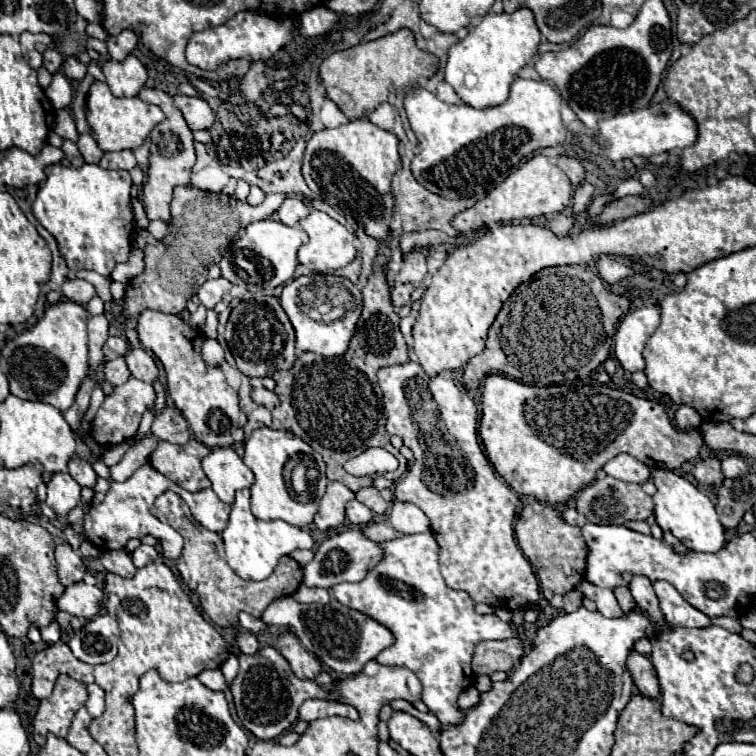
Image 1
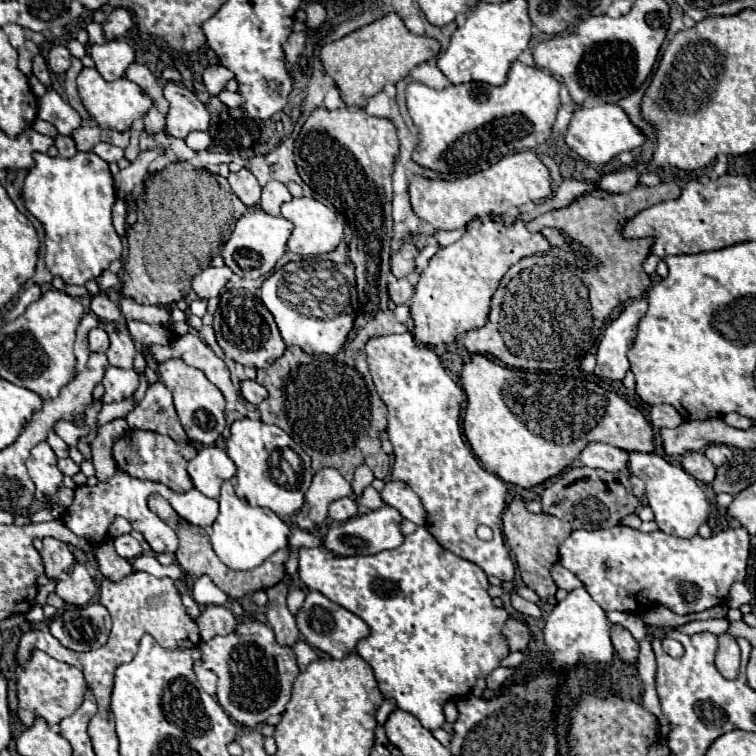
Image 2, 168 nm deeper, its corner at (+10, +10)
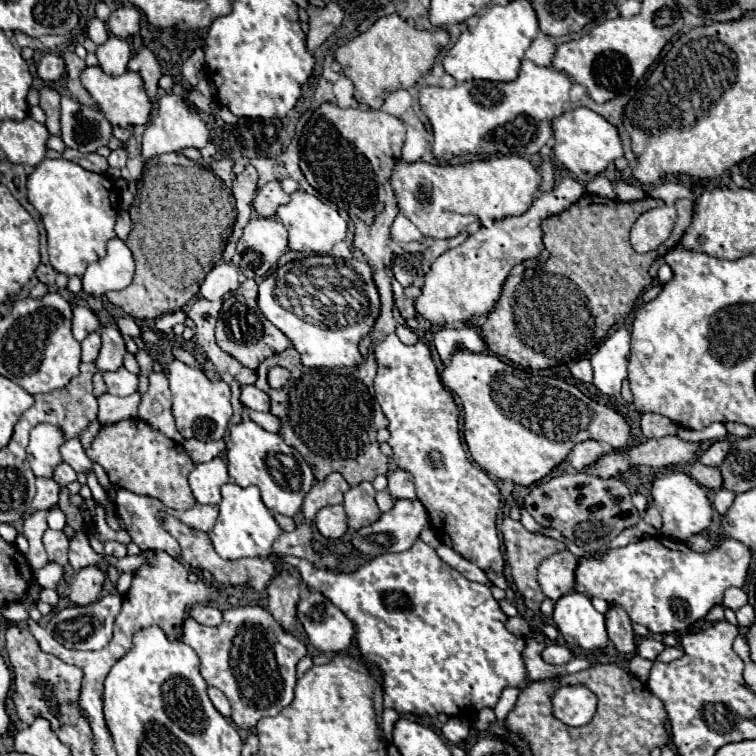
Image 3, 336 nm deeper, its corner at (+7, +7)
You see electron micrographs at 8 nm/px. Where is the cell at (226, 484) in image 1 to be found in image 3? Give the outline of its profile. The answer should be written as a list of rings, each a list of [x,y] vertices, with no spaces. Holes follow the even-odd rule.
[[[214,458],[208,464],[196,464],[196,468],[188,476],[188,484],[192,488],[194,498],[200,504],[220,504],[220,488],[230,482],[226,464],[222,458]]]

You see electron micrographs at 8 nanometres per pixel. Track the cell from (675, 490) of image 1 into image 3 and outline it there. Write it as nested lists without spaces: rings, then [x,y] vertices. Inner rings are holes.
[[[684,472],[658,474],[652,482],[652,500],[664,518],[662,534],[676,542],[686,542],[690,536],[700,534],[702,530],[706,530],[710,526],[714,508],[708,498],[708,490]]]

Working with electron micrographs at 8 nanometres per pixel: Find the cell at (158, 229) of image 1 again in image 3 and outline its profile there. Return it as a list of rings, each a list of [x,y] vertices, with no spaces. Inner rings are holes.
[[[122,210],[122,212],[118,214],[118,220],[116,220],[116,226],[114,226],[114,232],[116,232],[116,236],[118,236],[120,240],[126,240],[128,234],[130,234],[130,230],[132,230],[132,220],[130,220],[128,212]]]

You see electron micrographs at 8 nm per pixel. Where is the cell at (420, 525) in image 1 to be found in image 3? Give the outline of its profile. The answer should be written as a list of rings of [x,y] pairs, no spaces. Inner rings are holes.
[[[396,468],[394,472],[390,472],[388,474],[388,492],[392,494],[394,500],[400,500],[400,498],[416,500],[412,474],[410,472],[404,472],[402,468]]]

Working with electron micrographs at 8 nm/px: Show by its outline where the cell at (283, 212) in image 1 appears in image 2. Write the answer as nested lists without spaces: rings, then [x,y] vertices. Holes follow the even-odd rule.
[[[269,181],[265,187],[263,187],[263,193],[261,193],[261,209],[273,217],[277,217],[281,211],[281,205],[291,201],[291,193],[287,191],[287,187],[279,181]]]

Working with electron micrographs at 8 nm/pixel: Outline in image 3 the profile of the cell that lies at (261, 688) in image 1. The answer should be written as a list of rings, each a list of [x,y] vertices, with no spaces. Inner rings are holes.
[[[240,604],[236,608],[224,610],[222,616],[224,620],[216,628],[202,626],[196,620],[186,618],[180,630],[180,638],[184,644],[196,650],[200,658],[200,674],[204,676],[208,686],[214,686],[226,694],[232,706],[232,722],[242,730],[252,730],[260,718],[276,716],[292,702],[296,686],[296,664],[300,658],[306,656],[306,646],[292,632],[286,632],[272,618],[272,614],[258,604]]]

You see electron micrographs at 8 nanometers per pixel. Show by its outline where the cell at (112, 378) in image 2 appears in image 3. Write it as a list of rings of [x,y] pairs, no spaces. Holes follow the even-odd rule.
[[[126,368],[104,372],[104,382],[108,386],[108,392],[114,396],[130,396],[138,390],[138,376],[128,372]]]

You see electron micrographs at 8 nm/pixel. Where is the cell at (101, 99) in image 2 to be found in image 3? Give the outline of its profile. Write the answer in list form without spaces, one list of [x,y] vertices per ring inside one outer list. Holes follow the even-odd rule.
[[[92,66],[92,68],[84,68],[82,84],[92,94],[98,108],[104,112],[104,116],[110,120],[112,126],[126,128],[126,126],[138,126],[138,124],[148,122],[150,112],[152,112],[152,102],[144,90],[144,82],[140,80],[138,72],[126,70],[120,76],[108,76],[108,74],[104,74],[104,70],[100,66]]]

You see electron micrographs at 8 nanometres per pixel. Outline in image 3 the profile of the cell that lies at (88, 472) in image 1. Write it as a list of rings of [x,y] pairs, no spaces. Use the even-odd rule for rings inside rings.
[[[62,462],[62,464],[58,464],[58,466],[54,468],[52,480],[56,480],[60,486],[68,486],[70,482],[76,480],[76,472],[74,472],[66,462]]]

